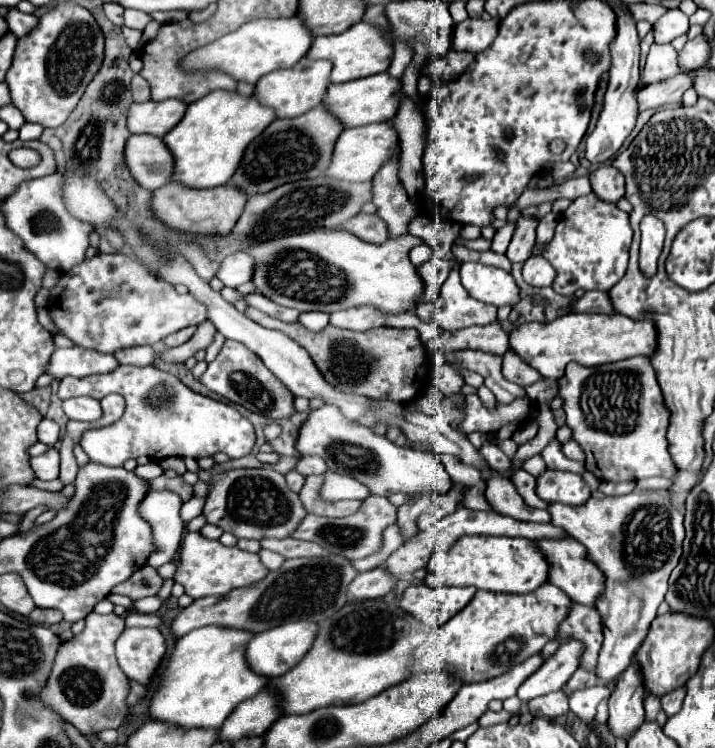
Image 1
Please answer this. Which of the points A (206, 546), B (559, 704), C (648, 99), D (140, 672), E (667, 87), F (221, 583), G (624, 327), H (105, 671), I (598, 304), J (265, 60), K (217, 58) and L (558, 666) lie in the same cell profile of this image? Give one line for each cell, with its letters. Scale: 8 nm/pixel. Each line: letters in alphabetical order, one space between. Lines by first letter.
A F
B
C E
D
G
H
I
J K
L

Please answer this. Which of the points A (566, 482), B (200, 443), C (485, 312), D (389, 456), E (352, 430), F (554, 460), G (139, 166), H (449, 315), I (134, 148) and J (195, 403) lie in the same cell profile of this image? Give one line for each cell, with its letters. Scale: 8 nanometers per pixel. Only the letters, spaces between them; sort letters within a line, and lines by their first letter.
A
B J
C H
D E
F
G I

